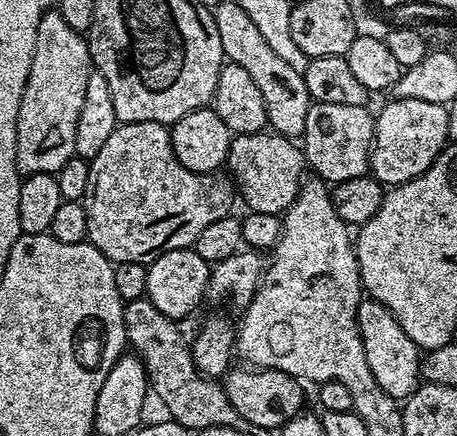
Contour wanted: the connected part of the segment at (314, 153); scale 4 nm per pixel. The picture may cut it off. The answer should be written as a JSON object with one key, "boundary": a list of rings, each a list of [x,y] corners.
{"boundary":[[[312,103],[305,118],[301,149],[308,169],[318,179],[334,186],[368,175],[371,150],[375,146],[375,116],[367,106],[333,106]]]}

